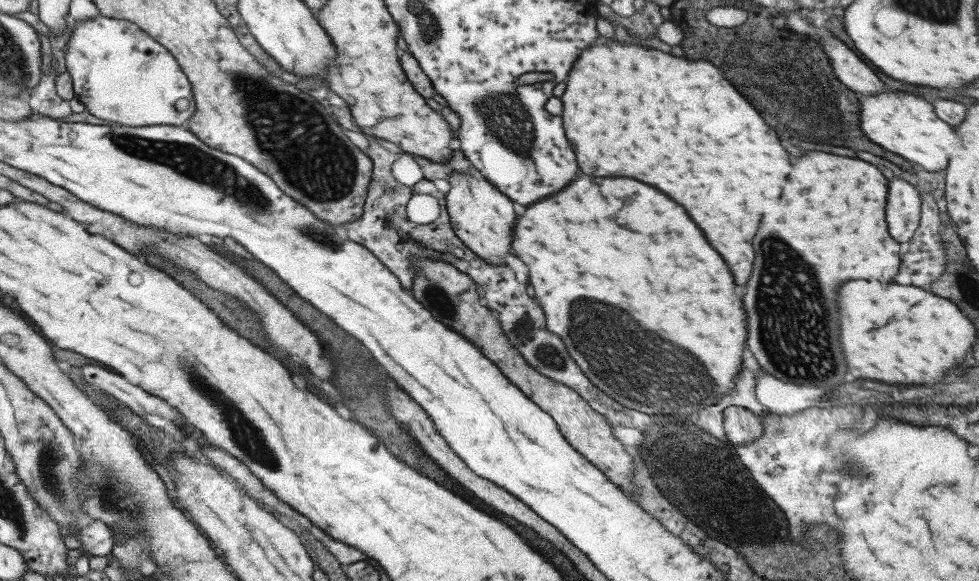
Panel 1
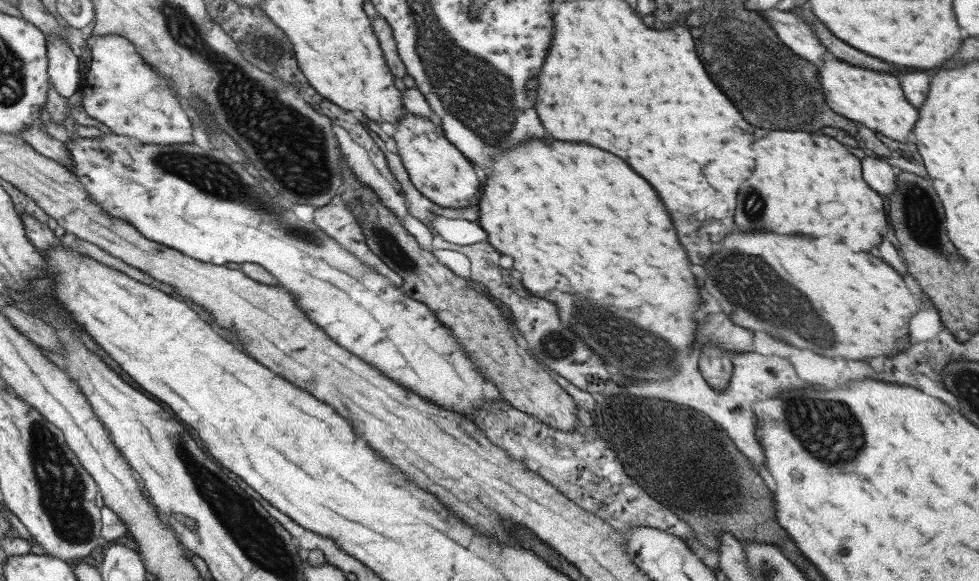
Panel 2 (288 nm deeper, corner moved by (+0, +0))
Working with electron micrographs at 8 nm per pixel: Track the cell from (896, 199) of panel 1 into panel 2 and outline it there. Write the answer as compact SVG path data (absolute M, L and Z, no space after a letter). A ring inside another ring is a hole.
M865 156L859 160L861 164L861 174L863 174L863 180L867 182L869 188L873 188L877 194L881 196L891 196L895 192L895 168L889 166L883 158L879 156Z

